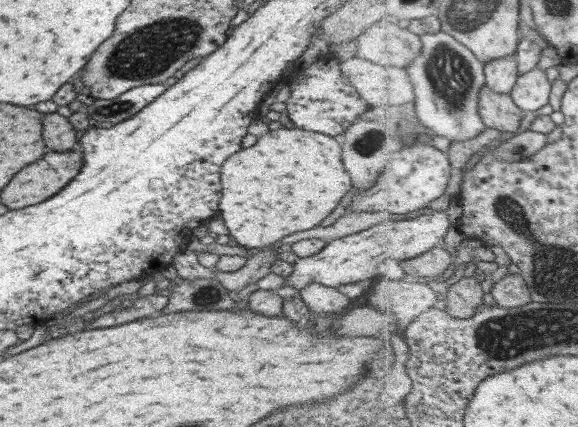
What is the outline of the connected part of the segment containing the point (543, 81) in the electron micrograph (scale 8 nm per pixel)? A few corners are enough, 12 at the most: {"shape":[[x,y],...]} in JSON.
{"shape":[[538,67],[518,78],[511,91],[527,112],[550,101],[552,83]]}

